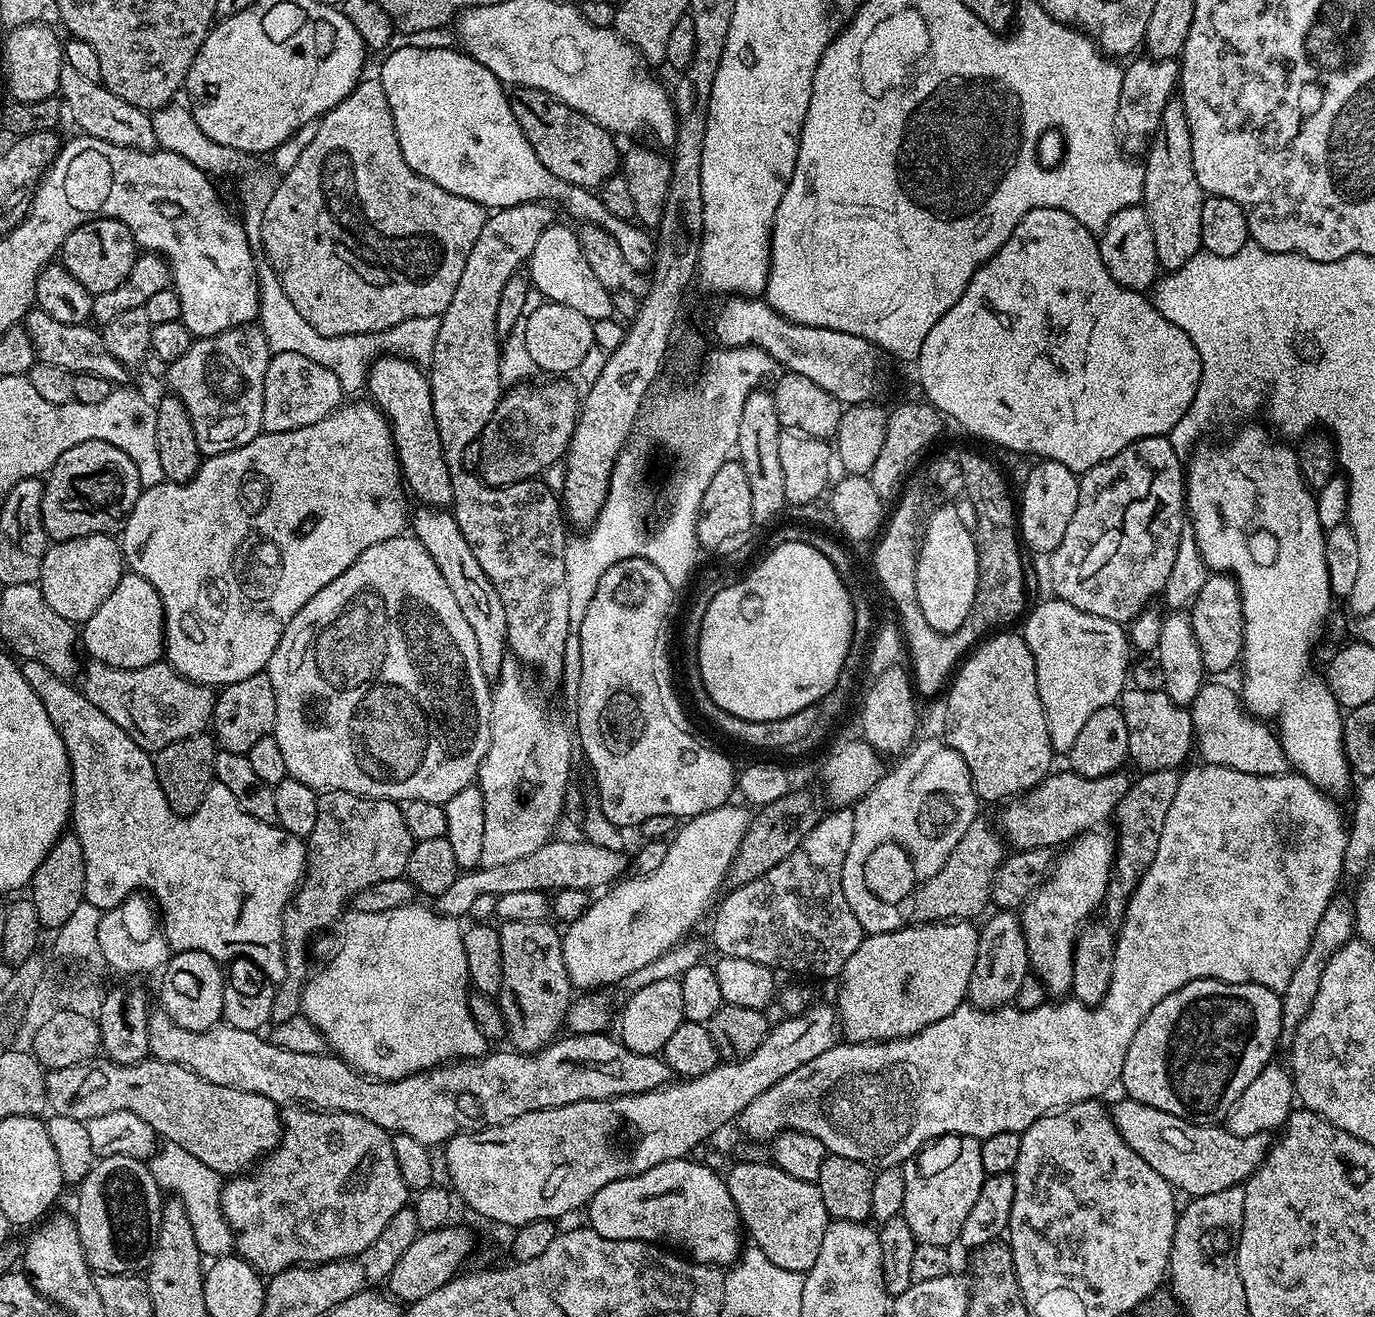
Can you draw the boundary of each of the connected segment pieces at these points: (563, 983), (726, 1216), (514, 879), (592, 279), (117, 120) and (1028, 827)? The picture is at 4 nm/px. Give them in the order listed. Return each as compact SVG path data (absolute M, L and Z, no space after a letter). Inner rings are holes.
M543 920L503 922L499 925L502 986L498 1003L508 1027L507 1039L512 1039L511 1047L525 1054L541 1052L561 1035L564 1015L574 999L574 989L562 958L562 936L551 926L551 923Z
M685 1158L662 1162L637 1176L602 1186L586 1206L587 1223L602 1238L659 1242L692 1252L688 1253L691 1259L702 1264L735 1264L742 1251L742 1225L734 1198L730 1198L728 1181L721 1173L719 1176L714 1169L694 1161Z
M578 838L578 840L556 839L549 839L547 844L534 850L534 854L526 854L526 858L514 858L514 862L502 862L502 866L477 866L471 870L461 871L454 883L442 895L435 897L434 907L436 911L442 913L443 916L467 917L471 903L482 894L501 896L502 894L515 894L517 890L534 890L548 894L553 890L562 888L577 888L583 892L593 890L592 888L604 890L617 883L627 873L624 871L630 868L629 857L627 860L627 855L624 852L615 852L603 846L596 846L585 838Z
M553 222L534 245L530 261L530 269L532 268L530 280L535 291L545 301L570 306L571 309L584 314L590 321L611 317L614 312L612 311L613 293L609 292L606 286L602 286L594 270L590 270L590 262L586 262L586 254L582 254L579 235L560 223Z
M64 67L60 74L59 99L63 107L72 115L72 120L77 124L79 131L86 136L93 136L102 142L110 142L114 146L123 148L138 148L141 150L152 150L157 147L154 138L154 126L152 117L143 108L134 106L118 94L114 94L103 84L82 78L78 70Z
M1071 770L1053 771L1044 777L1039 784L1028 789L1027 792L1009 799L1003 805L1004 808L1000 812L999 831L1002 833L1003 839L1007 841L1013 849L1023 850L1026 848L1047 848L1055 849L1055 844L1059 846L1067 845L1069 842L1082 835L1083 832L1091 832L1099 829L1103 820L1111 821L1113 819L1118 802L1122 802L1122 798L1126 794L1130 785L1130 776L1127 771L1111 772L1102 778L1086 778L1079 776Z

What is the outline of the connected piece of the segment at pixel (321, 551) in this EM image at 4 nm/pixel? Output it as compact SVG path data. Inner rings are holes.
M371 402L365 404L348 404L336 409L326 418L322 418L322 422L314 422L314 426L302 426L298 430L290 430L289 432L265 432L261 431L259 436L254 437L250 442L246 442L246 446L235 448L229 452L223 452L217 456L207 457L201 463L200 469L185 484L174 484L165 482L146 488L141 491L139 498L134 502L134 506L130 510L128 519L122 525L122 551L124 554L124 563L131 571L137 572L142 578L146 578L146 582L150 582L150 586L154 586L154 590L158 590L158 598L162 598L162 606L164 607L164 646L166 649L167 663L171 664L172 669L178 675L184 676L187 680L193 680L196 684L207 684L209 686L223 686L233 684L234 682L242 682L242 678L250 678L252 673L257 670L267 669L270 658L272 657L272 649L278 646L278 642L282 638L282 634L286 630L286 626L294 618L294 614L298 614L298 610L302 610L302 606L306 602L310 602L310 598L314 598L314 594L318 594L318 590L322 590L322 586L328 580L338 578L338 574L342 574L342 570L346 570L358 558L358 554L362 554L362 550L366 550L370 546L374 546L378 542L386 542L390 538L401 535L405 531L406 525L410 520L410 508L408 512L408 504L404 501L404 492L406 496L406 488L402 483L402 473L400 471L400 459L396 456L396 446L392 441L392 425L385 418L383 412ZM324 448L332 451L332 456L324 457Z

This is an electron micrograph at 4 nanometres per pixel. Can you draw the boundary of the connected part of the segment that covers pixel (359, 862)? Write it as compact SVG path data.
M342 790L319 793L318 819L314 821L314 830L306 837L306 875L282 914L287 976L276 984L274 1005L271 1006L272 1024L281 1024L301 1015L304 985L310 979L308 960L304 957L308 936L330 927L336 919L337 923L360 888L403 877L408 870L413 843L404 809L397 801L374 800L371 796L355 796Z

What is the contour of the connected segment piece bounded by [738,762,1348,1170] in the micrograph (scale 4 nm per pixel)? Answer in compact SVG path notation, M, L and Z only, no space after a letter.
M1200 762L1197 763L1197 765L1197 768L1192 768L1189 772L1186 772L1186 770L1180 772L1178 791L1174 794L1174 802L1170 802L1170 810L1166 813L1166 823L1162 826L1162 838L1158 841L1158 854L1154 857L1154 862L1150 862L1150 870L1146 870L1146 878L1142 878L1142 882L1138 882L1138 890L1134 890L1134 898L1130 898L1130 906L1124 915L1124 922L1119 925L1118 935L1116 936L1116 953L1114 954L1114 974L1110 982L1110 990L1106 994L1106 998L1102 998L1100 1004L1089 1007L1089 1005L1078 1002L1075 998L1064 998L1059 1002L1046 1002L1042 1006L1038 1006L1038 1010L1026 1010L1023 1012L1014 1006L985 1010L983 1008L975 1008L972 1004L965 1002L958 1006L958 1010L954 1010L954 1014L950 1014L946 1018L942 1018L938 1022L926 1026L918 1034L907 1036L901 1040L882 1040L874 1044L838 1042L833 1048L826 1050L826 1054L818 1054L818 1058L814 1058L814 1062L806 1062L806 1066L798 1066L798 1070L794 1070L794 1074L786 1074L786 1078L774 1082L774 1086L770 1086L770 1090L758 1094L758 1098L754 1098L754 1102L750 1102L750 1106L746 1106L746 1110L742 1110L739 1114L738 1125L740 1124L741 1130L744 1131L741 1133L751 1141L768 1142L779 1136L781 1132L787 1132L789 1130L794 1132L807 1132L809 1136L816 1136L818 1142L822 1142L822 1146L833 1156L857 1160L859 1164L867 1164L876 1170L882 1168L895 1168L903 1165L905 1160L909 1160L915 1152L919 1152L925 1144L931 1144L933 1140L937 1140L940 1136L974 1136L977 1140L981 1141L985 1140L990 1134L1002 1134L1003 1132L1021 1133L1025 1132L1035 1120L1047 1116L1050 1112L1055 1112L1062 1108L1069 1108L1072 1104L1077 1104L1083 1100L1094 1100L1103 1097L1103 1092L1106 1091L1112 1083L1115 1085L1117 1081L1119 1081L1120 1075L1122 1074L1124 1059L1126 1058L1126 1050L1130 1050L1130 1042L1134 1042L1134 1034L1138 1034L1138 1026L1142 1026L1146 1014L1150 1014L1150 1010L1154 1010L1154 1006L1158 1006L1158 1002L1162 1002L1162 998L1166 998L1168 994L1174 994L1174 990L1178 990L1190 982L1194 982L1195 980L1221 980L1222 982L1230 982L1231 984L1257 984L1258 986L1266 986L1274 993L1284 993L1286 986L1290 986L1290 978L1294 978L1294 970L1298 970L1298 962L1302 962L1302 958L1306 954L1306 950L1314 938L1314 930L1318 930L1318 922L1322 922L1322 914L1326 914L1329 904L1332 903L1334 897L1337 895L1336 887L1340 884L1340 876L1343 877L1345 875L1344 855L1346 854L1346 846L1348 845L1348 828L1346 827L1345 813L1344 816L1340 813L1340 808L1332 801L1335 799L1333 799L1331 795L1325 794L1319 788L1315 788L1305 776L1299 774L1255 776L1254 774L1242 774L1242 770L1234 770L1233 768L1218 766L1217 764Z

